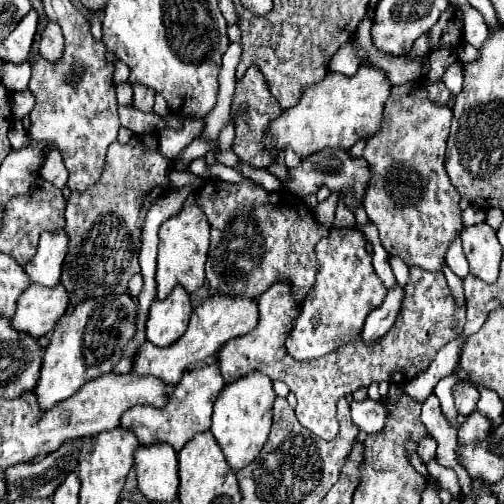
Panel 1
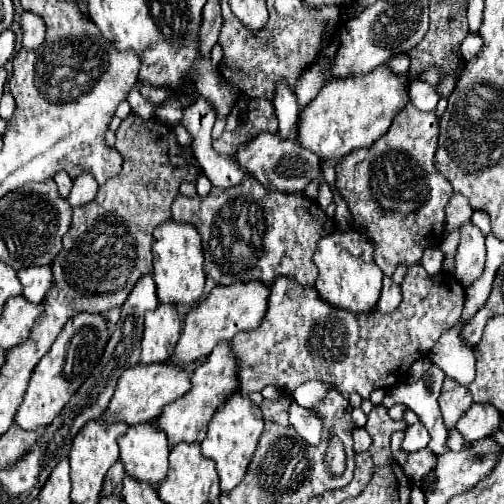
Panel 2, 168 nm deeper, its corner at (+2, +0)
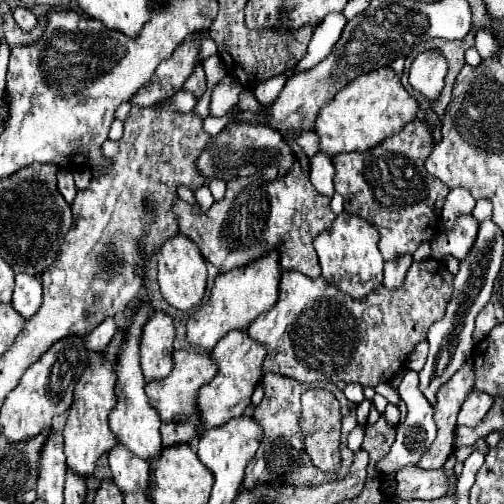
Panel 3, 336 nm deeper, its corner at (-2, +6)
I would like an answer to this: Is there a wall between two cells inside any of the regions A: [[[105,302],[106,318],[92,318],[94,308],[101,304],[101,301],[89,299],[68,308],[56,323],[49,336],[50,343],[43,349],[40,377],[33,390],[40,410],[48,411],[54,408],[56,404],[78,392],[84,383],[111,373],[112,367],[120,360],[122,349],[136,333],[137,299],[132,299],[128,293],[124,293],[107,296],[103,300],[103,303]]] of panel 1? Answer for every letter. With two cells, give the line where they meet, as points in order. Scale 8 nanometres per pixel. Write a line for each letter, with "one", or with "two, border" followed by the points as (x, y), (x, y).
A: one

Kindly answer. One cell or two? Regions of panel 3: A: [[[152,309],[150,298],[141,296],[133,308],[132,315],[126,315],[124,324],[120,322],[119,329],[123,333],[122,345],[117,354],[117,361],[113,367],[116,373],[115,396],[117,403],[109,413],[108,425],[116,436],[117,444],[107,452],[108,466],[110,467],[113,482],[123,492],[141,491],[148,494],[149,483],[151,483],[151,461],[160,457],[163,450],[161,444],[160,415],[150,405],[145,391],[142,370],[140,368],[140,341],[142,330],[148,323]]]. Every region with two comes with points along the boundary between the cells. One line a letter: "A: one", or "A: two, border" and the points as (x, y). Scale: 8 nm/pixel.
A: two, border (117, 442), (119, 441), (134, 454), (149, 462)

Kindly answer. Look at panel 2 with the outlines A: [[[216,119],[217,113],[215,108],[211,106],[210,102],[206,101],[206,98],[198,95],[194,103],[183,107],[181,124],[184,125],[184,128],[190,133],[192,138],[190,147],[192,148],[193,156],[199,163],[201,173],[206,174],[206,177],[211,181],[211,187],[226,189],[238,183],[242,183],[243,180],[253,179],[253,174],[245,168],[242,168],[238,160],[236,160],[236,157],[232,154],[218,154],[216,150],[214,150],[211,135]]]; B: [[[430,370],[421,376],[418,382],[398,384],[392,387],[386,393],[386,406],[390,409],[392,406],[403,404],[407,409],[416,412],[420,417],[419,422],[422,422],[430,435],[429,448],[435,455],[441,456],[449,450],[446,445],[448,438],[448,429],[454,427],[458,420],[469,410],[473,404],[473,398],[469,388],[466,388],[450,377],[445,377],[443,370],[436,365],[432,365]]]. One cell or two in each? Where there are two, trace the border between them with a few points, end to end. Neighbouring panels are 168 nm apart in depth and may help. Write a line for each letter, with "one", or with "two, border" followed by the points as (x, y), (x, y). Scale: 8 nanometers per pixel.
A: one
B: two, border (445, 377), (440, 386), (437, 402), (443, 423), (447, 429)

